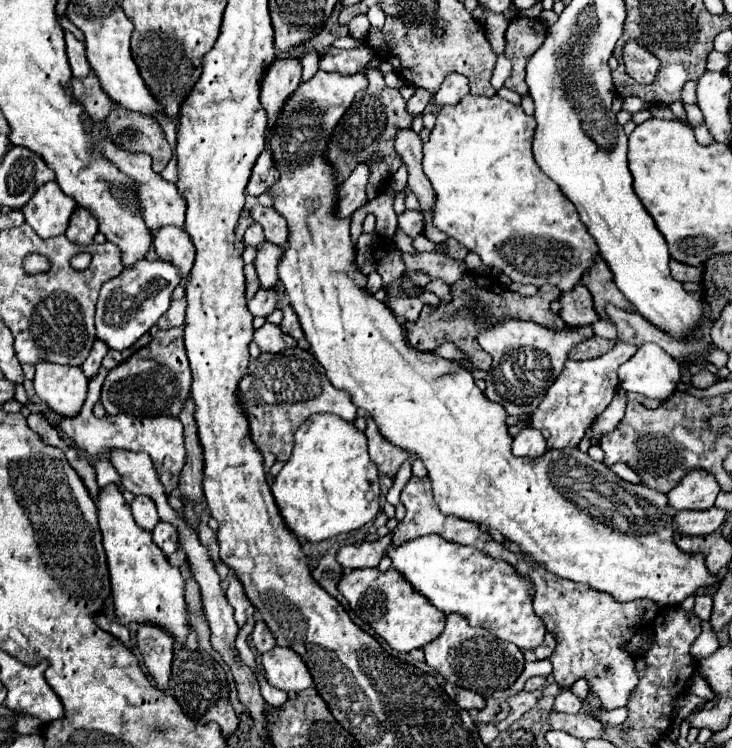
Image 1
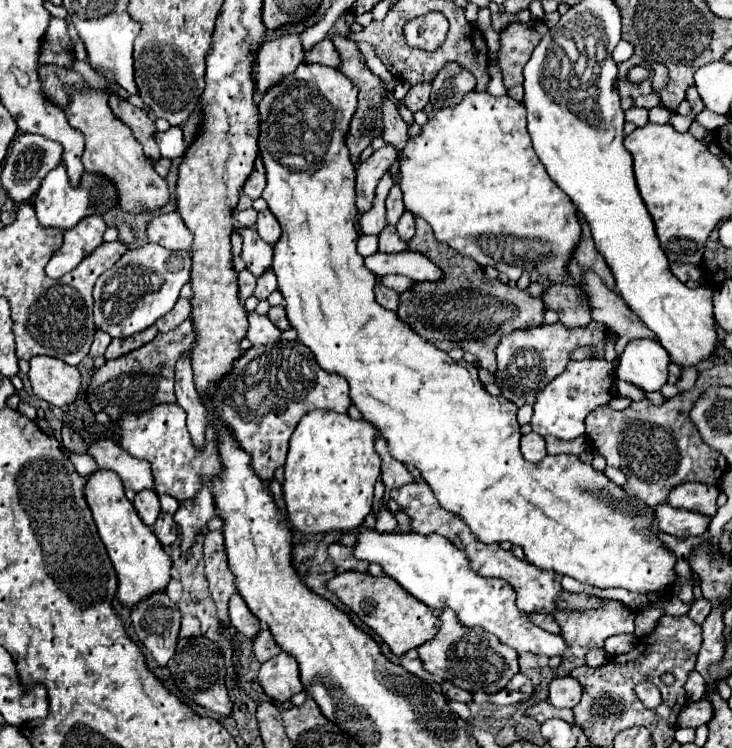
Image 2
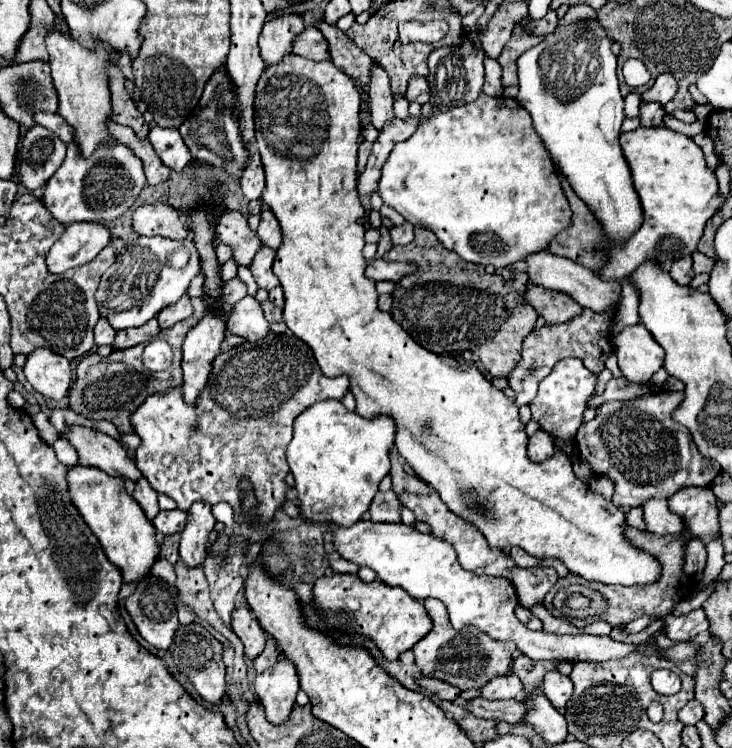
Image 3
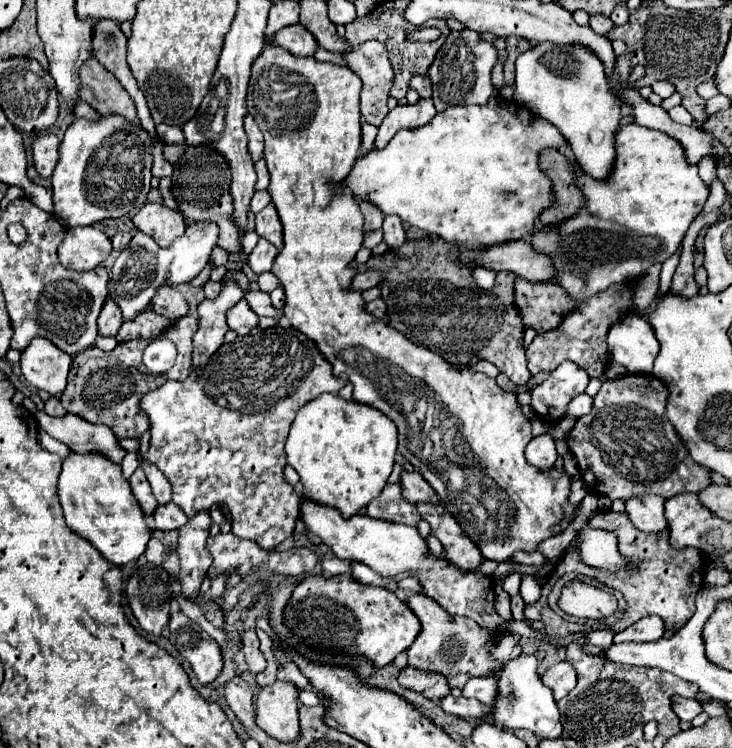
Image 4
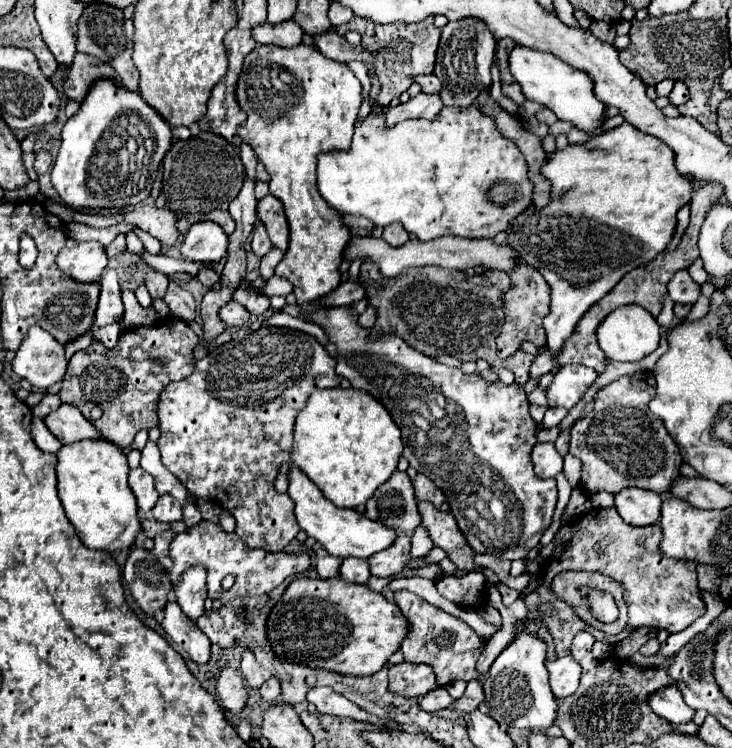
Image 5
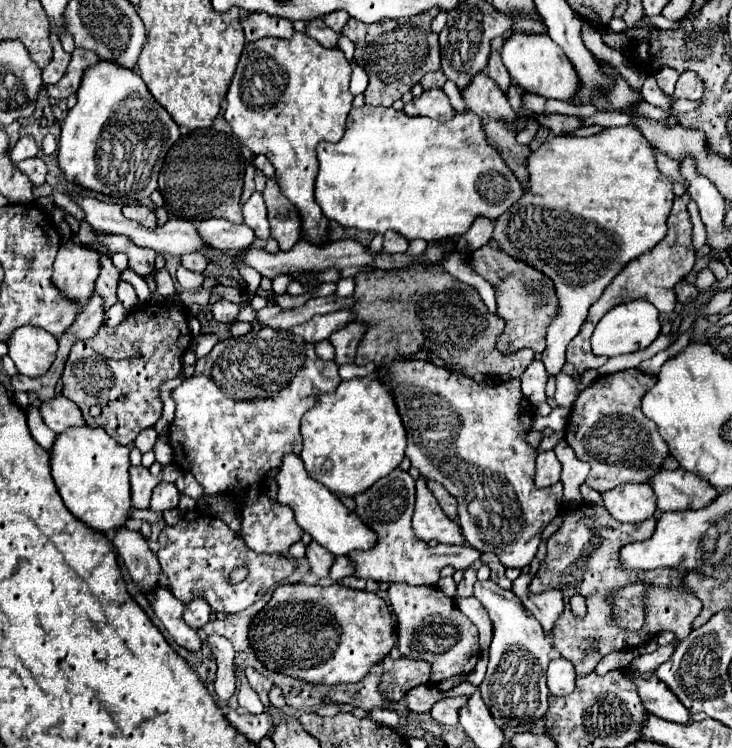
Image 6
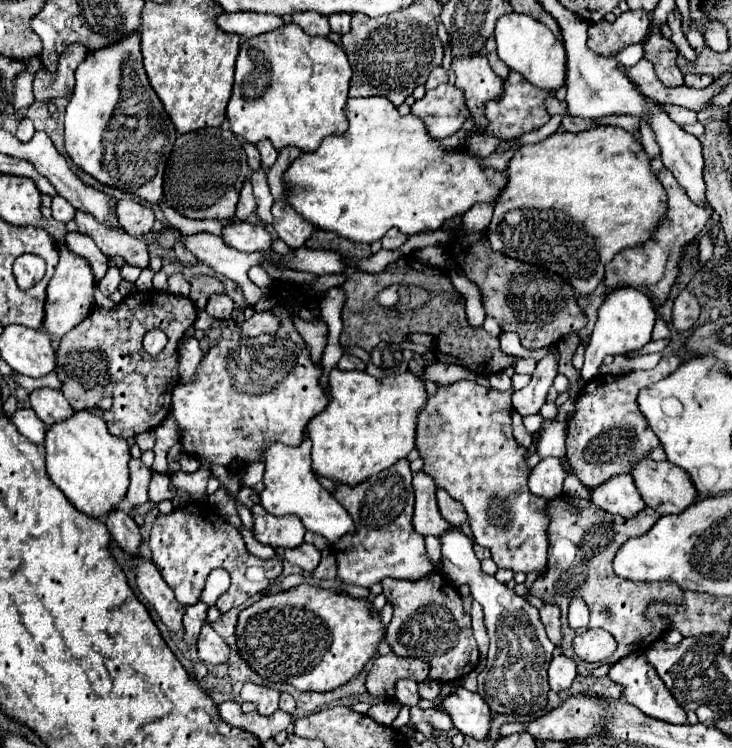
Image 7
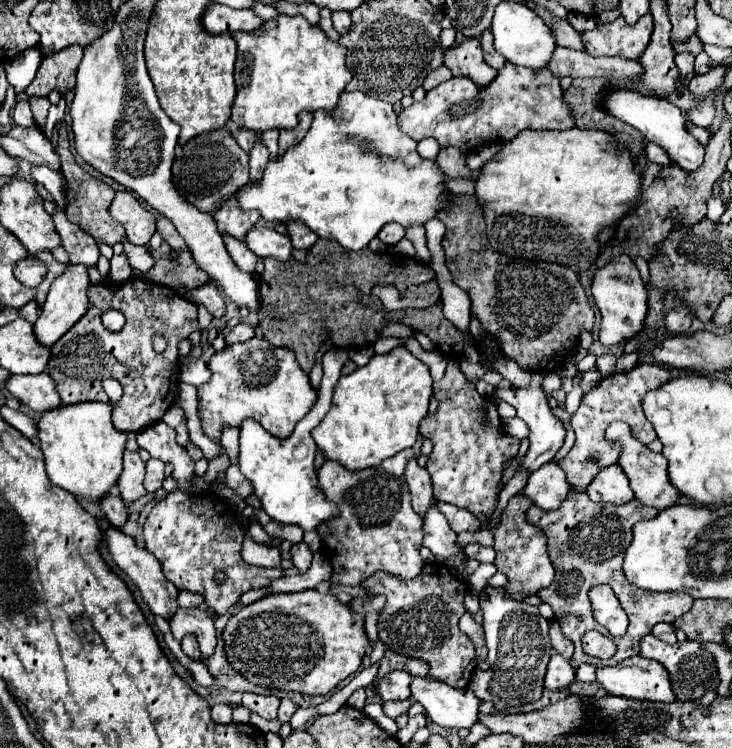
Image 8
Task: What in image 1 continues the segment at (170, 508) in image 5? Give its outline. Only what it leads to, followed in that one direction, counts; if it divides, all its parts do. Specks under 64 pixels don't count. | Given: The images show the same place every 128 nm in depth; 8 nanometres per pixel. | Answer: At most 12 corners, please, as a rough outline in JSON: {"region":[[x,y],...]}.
{"region":[[158,522],[152,540],[166,556],[178,548],[178,532]]}

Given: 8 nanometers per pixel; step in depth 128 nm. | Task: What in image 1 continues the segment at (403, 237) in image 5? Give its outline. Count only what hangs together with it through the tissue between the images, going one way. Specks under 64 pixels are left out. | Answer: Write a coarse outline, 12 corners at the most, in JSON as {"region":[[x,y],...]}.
{"region":[[406,210],[398,226],[416,238],[424,232],[424,214]]}

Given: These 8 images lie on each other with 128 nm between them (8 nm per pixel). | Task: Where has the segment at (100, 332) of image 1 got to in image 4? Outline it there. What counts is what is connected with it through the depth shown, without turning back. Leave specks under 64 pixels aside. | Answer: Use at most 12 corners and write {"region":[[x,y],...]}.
{"region":[[194,222],[160,248],[134,230],[108,280],[128,322],[160,286],[194,280],[216,224]]}

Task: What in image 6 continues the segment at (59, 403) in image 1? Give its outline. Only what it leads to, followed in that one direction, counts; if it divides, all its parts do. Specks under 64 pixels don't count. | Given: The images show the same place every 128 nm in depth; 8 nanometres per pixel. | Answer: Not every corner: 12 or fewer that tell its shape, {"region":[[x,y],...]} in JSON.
{"region":[[18,328],[8,356],[24,376],[44,376],[58,350],[52,334]]}

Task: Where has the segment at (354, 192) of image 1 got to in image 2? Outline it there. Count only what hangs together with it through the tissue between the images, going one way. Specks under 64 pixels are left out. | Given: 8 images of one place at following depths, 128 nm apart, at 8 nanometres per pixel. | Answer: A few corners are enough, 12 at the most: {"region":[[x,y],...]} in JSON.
{"region":[[392,144],[356,168],[356,208],[370,210],[376,184],[396,158]]}

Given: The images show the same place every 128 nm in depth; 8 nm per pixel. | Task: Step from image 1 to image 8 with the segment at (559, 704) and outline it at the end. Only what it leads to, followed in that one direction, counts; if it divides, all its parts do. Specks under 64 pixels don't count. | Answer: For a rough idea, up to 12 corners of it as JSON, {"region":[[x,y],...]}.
{"region":[[552,654],[546,688],[560,690],[574,682],[576,670],[560,654]]}

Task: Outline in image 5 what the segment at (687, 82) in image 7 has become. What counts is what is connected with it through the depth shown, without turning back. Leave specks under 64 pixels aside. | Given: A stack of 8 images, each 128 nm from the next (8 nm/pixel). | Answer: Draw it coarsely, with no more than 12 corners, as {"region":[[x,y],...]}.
{"region":[[676,82],[668,98],[674,106],[688,102],[690,94],[682,82]]}

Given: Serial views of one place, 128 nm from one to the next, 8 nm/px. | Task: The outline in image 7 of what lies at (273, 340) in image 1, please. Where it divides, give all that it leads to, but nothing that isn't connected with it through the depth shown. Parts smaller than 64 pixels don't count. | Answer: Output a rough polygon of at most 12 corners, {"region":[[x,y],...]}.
{"region":[[226,294],[210,296],[206,312],[228,320],[234,302]]}

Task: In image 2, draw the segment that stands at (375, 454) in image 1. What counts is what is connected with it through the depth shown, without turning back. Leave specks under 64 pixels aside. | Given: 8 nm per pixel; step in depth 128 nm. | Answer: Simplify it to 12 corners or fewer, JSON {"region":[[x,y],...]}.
{"region":[[380,434],[374,448],[382,458],[382,482],[388,490],[414,482],[406,464],[390,456]]}

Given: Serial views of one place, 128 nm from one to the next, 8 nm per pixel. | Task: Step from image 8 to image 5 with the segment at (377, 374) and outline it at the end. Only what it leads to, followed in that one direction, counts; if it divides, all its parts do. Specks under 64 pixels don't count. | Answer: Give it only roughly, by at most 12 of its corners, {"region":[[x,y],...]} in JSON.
{"region":[[354,388],[316,390],[290,464],[340,508],[392,476],[400,430]]}

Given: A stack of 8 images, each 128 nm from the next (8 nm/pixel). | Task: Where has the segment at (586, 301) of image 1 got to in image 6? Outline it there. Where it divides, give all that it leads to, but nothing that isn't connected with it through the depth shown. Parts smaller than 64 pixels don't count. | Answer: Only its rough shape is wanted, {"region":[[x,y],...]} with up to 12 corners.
{"region":[[494,240],[470,256],[506,328],[496,348],[542,352],[552,280]]}

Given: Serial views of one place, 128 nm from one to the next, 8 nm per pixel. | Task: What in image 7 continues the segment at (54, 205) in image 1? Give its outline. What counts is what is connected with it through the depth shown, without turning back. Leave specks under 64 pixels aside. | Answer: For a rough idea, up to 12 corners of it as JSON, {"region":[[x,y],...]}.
{"region":[[140,34],[76,68],[64,148],[158,204],[176,128]]}

